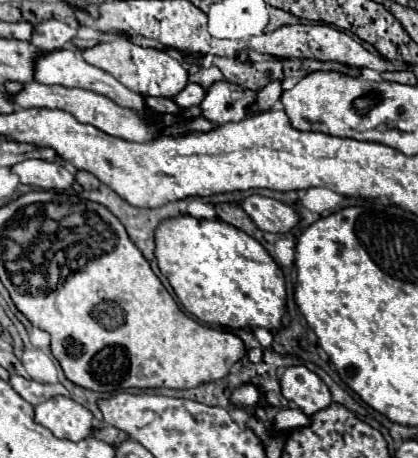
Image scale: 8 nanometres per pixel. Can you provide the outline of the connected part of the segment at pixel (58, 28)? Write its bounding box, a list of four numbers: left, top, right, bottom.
[31,20,77,50]

